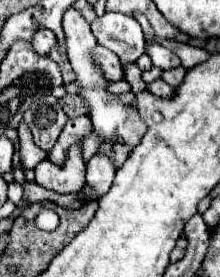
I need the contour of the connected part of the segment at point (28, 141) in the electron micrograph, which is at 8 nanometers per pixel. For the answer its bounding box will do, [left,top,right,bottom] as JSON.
[17,123,47,169]

